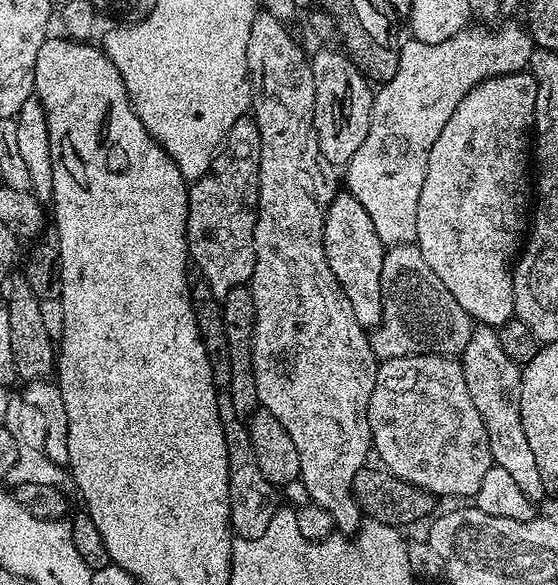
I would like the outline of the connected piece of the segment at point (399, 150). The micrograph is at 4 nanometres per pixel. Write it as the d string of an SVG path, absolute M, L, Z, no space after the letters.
M516 21L505 22L495 29L484 25L469 25L441 43L407 41L408 43L399 44L398 73L394 73L391 81L375 92L366 141L362 141L358 153L354 153L354 157L350 157L346 164L346 190L358 197L358 201L362 201L362 209L366 209L375 232L388 247L397 247L400 243L415 244L418 197L422 197L422 181L426 181L430 149L434 149L434 141L438 141L438 133L442 133L446 121L454 117L454 109L458 109L462 97L466 97L466 93L470 93L470 89L477 87L483 79L515 75L531 64L534 50L532 38L521 24L519 27L512 22Z

